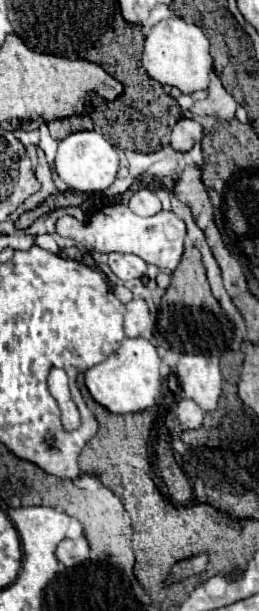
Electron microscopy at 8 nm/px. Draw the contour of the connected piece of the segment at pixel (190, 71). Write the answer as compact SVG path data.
M171 16L161 20L145 38L143 50L143 66L147 74L159 84L177 86L183 94L191 94L195 90L207 90L209 72L213 68L213 58L209 54L209 40L203 30L195 24L187 24L179 16Z

